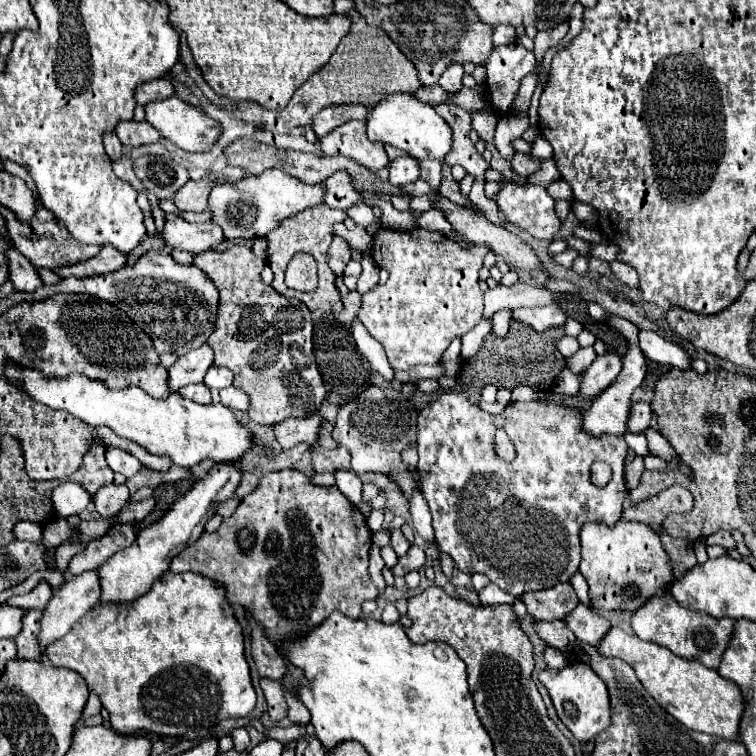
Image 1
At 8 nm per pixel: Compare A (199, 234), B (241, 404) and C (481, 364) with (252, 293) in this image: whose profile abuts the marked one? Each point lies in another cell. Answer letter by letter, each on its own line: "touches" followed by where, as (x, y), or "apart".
A: touches (203, 252)
B: touches (245, 393)
C: apart

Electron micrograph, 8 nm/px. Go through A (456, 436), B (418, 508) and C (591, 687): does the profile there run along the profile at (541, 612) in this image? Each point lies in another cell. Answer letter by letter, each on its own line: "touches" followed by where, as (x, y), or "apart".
A: touches (546, 589)
B: apart
C: apart

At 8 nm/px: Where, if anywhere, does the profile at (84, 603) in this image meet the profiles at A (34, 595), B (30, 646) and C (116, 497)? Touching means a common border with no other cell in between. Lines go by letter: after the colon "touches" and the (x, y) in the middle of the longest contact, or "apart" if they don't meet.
A: touches (49, 600)
B: touches (39, 633)
C: apart

